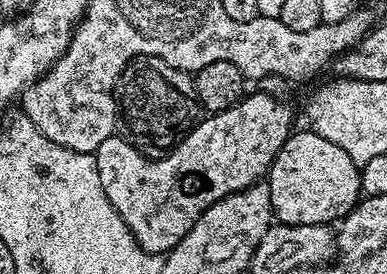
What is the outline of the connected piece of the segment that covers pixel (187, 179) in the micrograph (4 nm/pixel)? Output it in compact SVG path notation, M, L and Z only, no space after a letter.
M255 92L252 96L251 93L244 95L231 108L204 115L174 148L160 155L163 156L160 160L146 160L143 157L146 155L140 149L126 144L118 135L101 142L93 155L99 182L133 238L144 252L166 254L183 241L189 230L193 230L193 222L197 222L197 218L201 218L203 211L213 206L213 202L260 183L270 173L272 162L277 158L281 146L285 146L291 137L292 131L290 106L282 104L275 96Z

